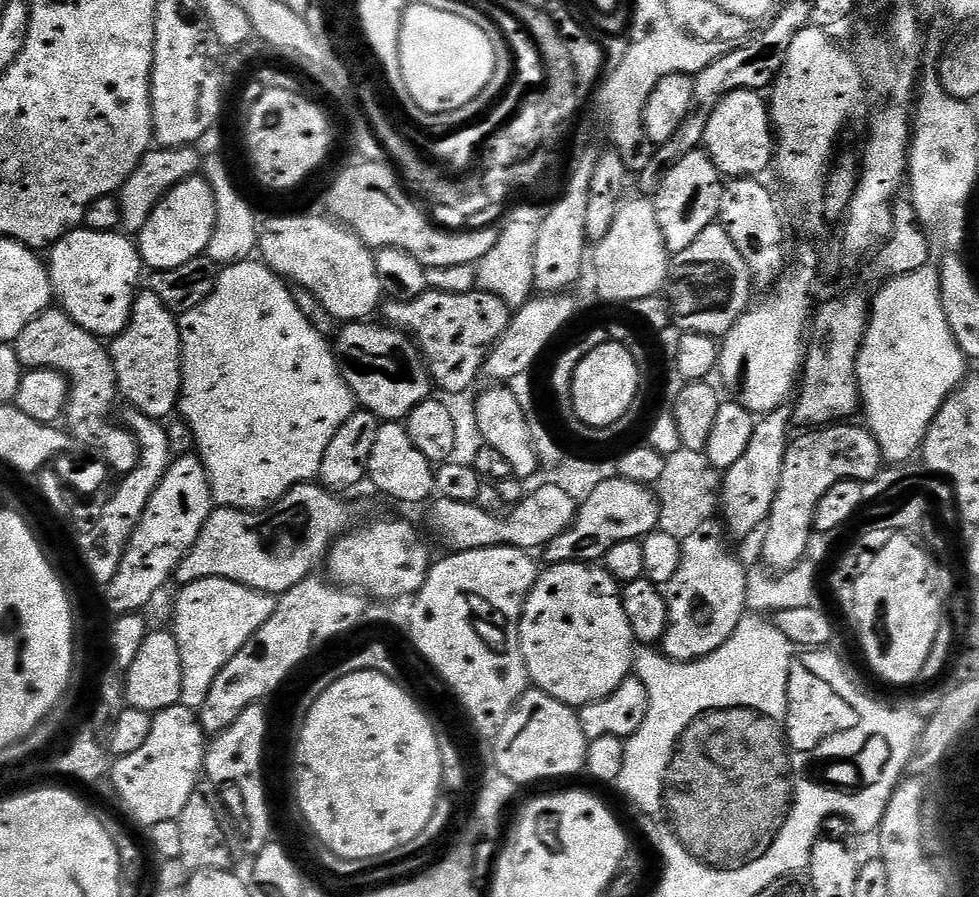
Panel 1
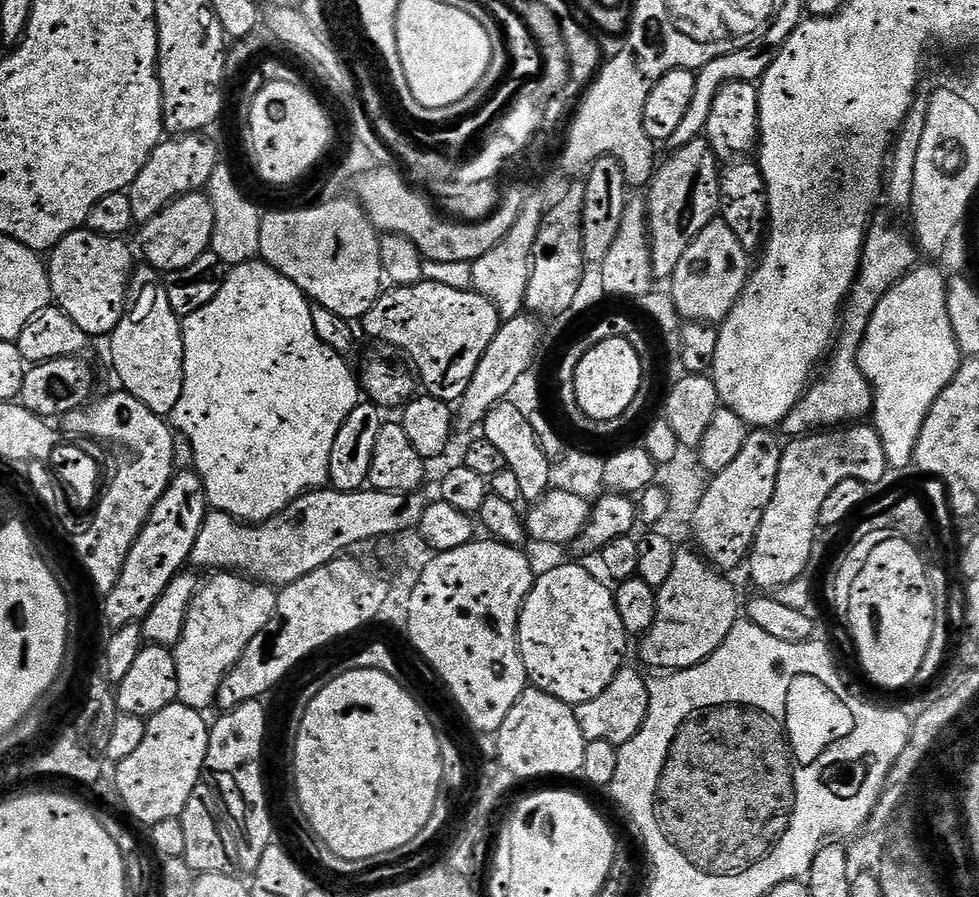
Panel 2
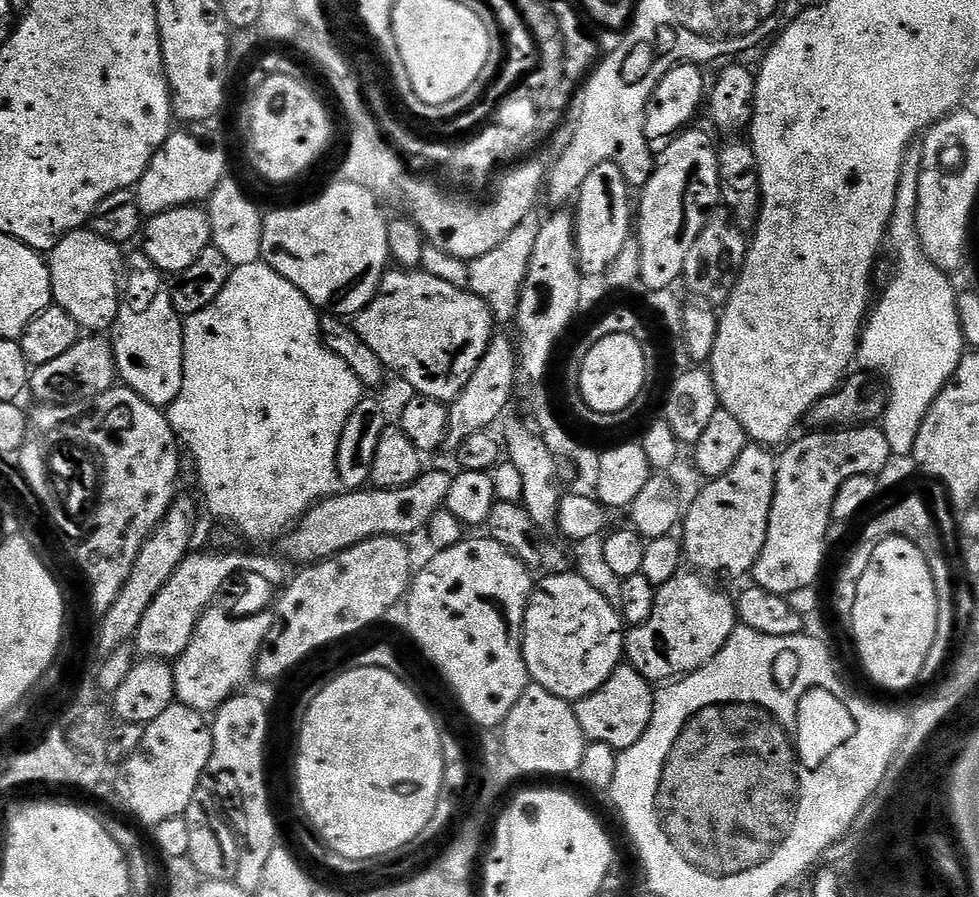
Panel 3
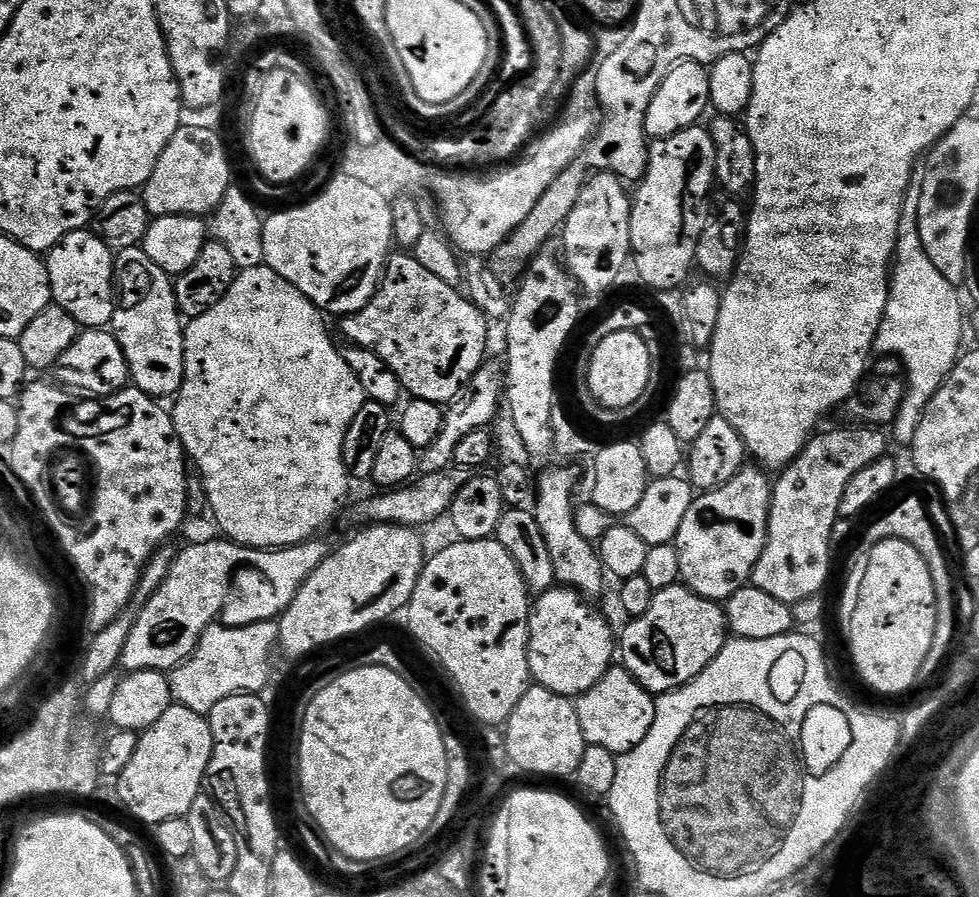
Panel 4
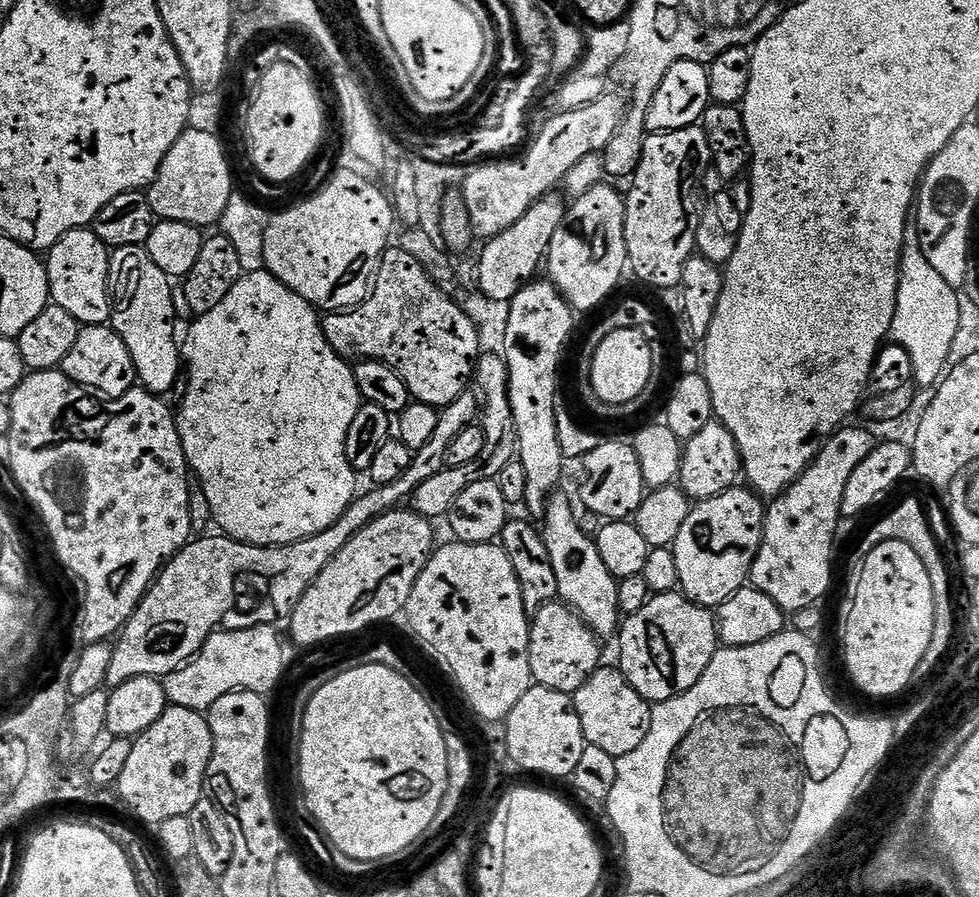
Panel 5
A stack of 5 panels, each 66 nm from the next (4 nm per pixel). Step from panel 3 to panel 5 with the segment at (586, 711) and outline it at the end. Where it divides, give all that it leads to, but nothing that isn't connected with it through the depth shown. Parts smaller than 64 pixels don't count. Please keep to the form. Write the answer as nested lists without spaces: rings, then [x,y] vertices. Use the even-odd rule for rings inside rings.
[[[601,666],[596,669],[578,691],[571,693],[574,710],[578,714],[578,722],[582,722],[582,734],[585,744],[598,746],[611,756],[625,756],[638,746],[642,746],[646,734],[650,730],[650,718],[653,705],[648,703],[634,686],[630,686],[627,678],[621,674],[619,667]]]

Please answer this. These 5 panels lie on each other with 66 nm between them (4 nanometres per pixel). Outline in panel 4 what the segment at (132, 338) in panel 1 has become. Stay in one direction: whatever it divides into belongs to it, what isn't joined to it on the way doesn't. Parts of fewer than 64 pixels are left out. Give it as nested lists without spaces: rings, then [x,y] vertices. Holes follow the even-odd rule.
[[[127,248],[121,252],[116,252],[114,259],[116,262],[116,276],[118,277],[118,299],[116,309],[112,315],[110,330],[114,334],[118,346],[122,346],[122,354],[126,354],[126,366],[128,367],[128,375],[131,383],[135,385],[135,387],[143,390],[147,396],[153,398],[164,398],[160,396],[168,396],[168,398],[175,397],[184,381],[184,330],[186,324],[176,305],[176,289],[174,287],[173,277],[169,276],[167,272],[163,272],[154,262],[150,262],[150,258],[145,256],[140,248]]]

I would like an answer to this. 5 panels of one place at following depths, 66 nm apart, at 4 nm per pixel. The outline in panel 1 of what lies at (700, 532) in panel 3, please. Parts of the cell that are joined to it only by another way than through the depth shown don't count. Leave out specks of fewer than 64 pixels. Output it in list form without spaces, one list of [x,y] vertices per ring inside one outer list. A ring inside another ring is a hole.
[[[785,404],[765,413],[755,426],[754,435],[750,438],[747,452],[738,458],[734,466],[728,468],[722,480],[722,498],[720,510],[726,518],[725,525],[729,533],[735,538],[744,538],[750,532],[757,530],[767,521],[770,509],[773,506],[774,495],[781,482],[782,462],[785,461],[785,452],[790,443],[788,428],[792,419],[792,407]]]

